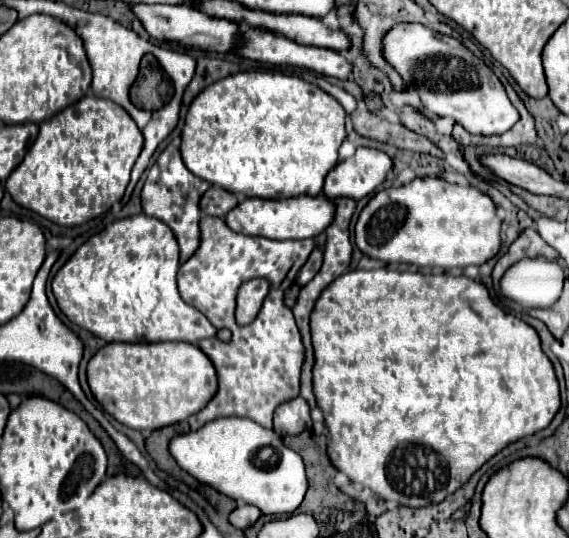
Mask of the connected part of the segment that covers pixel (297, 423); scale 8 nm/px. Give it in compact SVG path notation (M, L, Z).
M297 396L285 404L281 404L275 410L275 418L273 418L273 430L279 436L287 436L287 434L299 434L303 430L311 430L313 422L309 416L309 404Z

